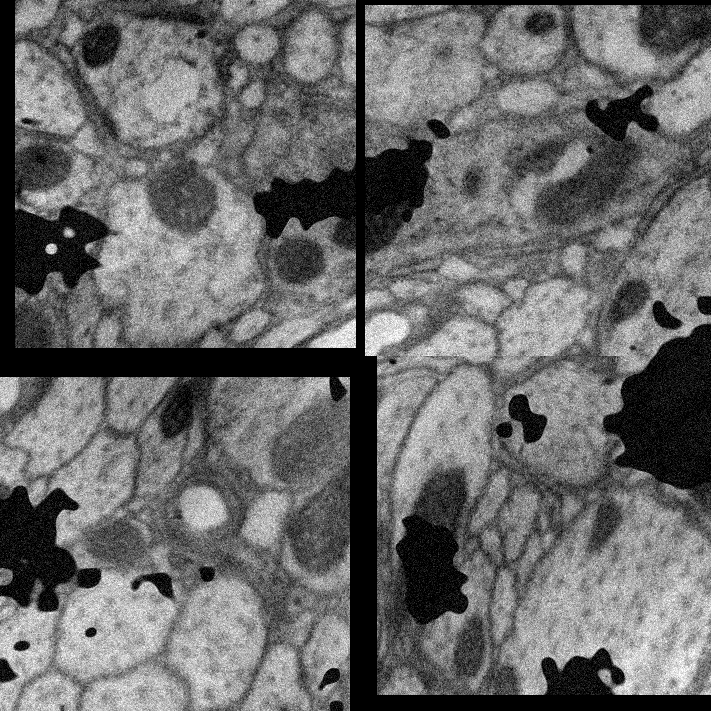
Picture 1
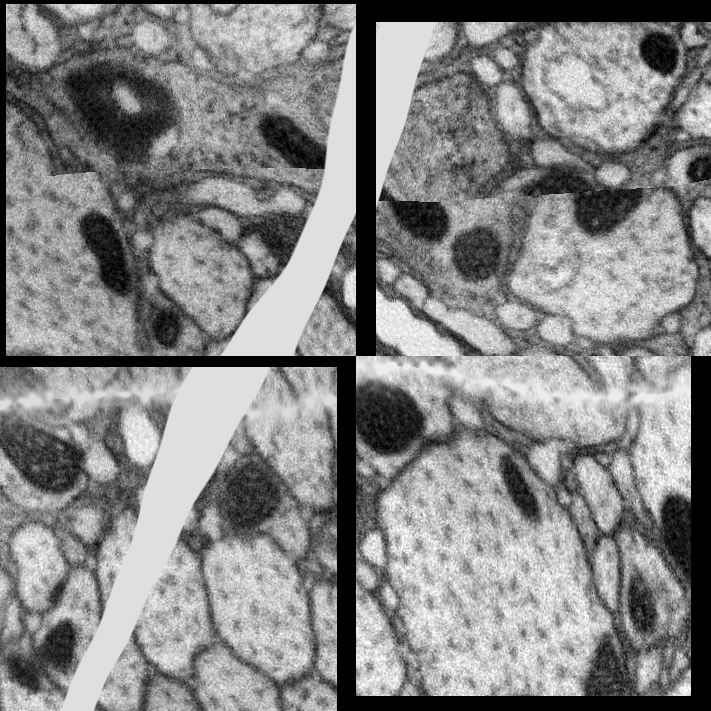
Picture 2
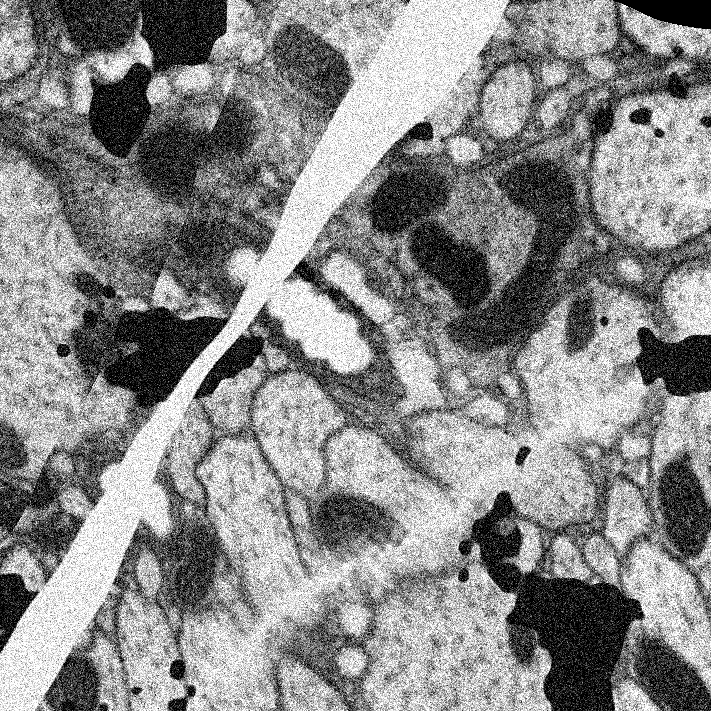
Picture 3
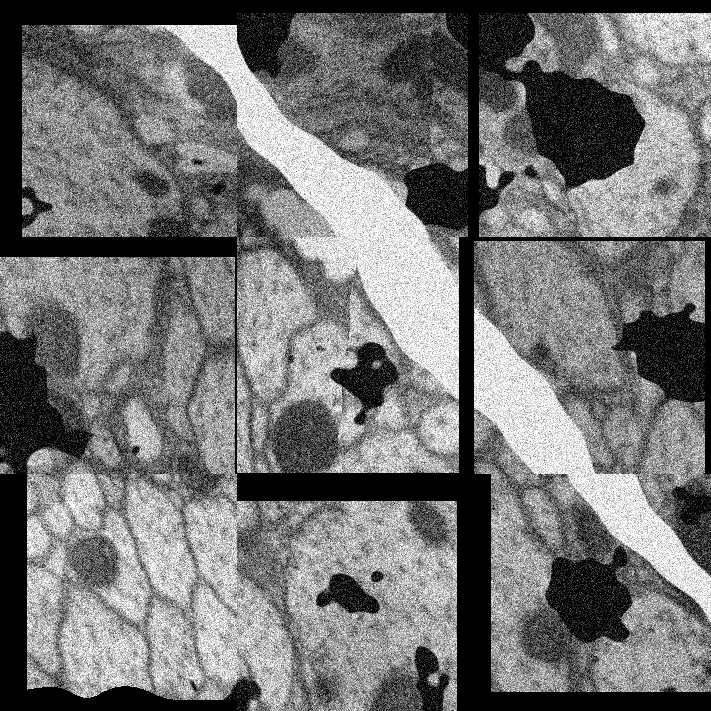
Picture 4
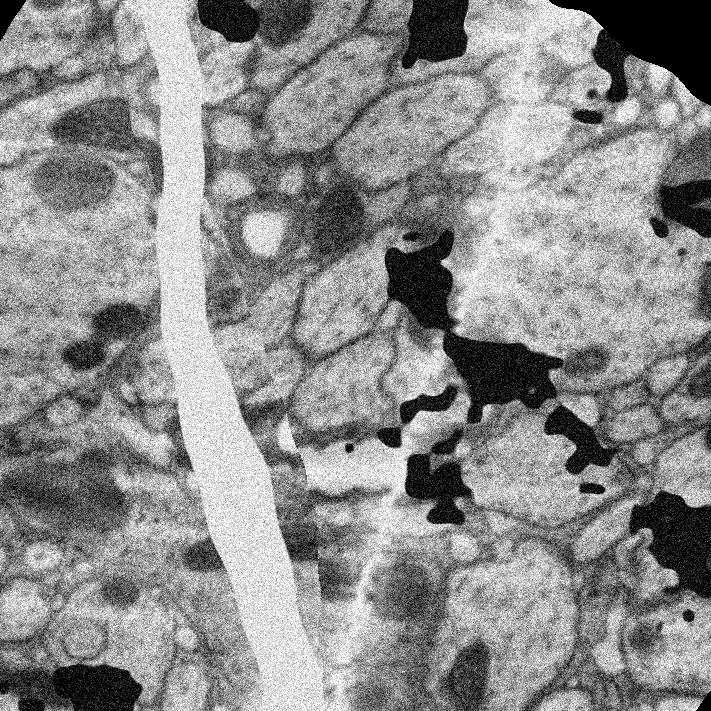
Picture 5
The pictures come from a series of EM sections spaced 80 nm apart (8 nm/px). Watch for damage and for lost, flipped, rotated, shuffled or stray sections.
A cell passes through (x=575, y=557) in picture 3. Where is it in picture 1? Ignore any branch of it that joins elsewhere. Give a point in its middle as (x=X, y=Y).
(x=522, y=508)

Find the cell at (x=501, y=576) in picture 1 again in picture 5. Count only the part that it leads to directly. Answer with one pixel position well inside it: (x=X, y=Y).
(x=662, y=379)

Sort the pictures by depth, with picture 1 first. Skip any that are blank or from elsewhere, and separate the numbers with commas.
1, 2, 5, 4, 3

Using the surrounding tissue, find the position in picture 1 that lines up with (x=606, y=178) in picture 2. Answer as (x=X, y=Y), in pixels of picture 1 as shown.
(x=142, y=177)

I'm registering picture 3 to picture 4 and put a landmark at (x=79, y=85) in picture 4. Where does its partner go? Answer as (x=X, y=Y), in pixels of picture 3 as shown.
(x=46, y=165)

